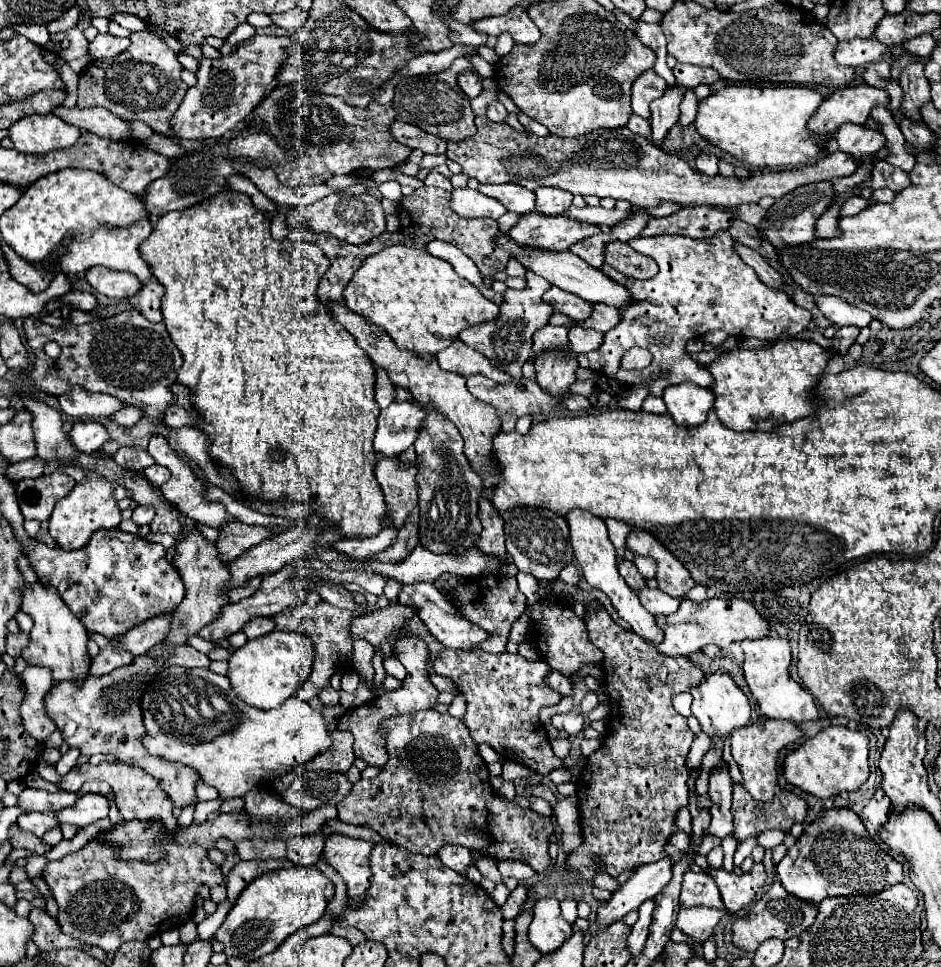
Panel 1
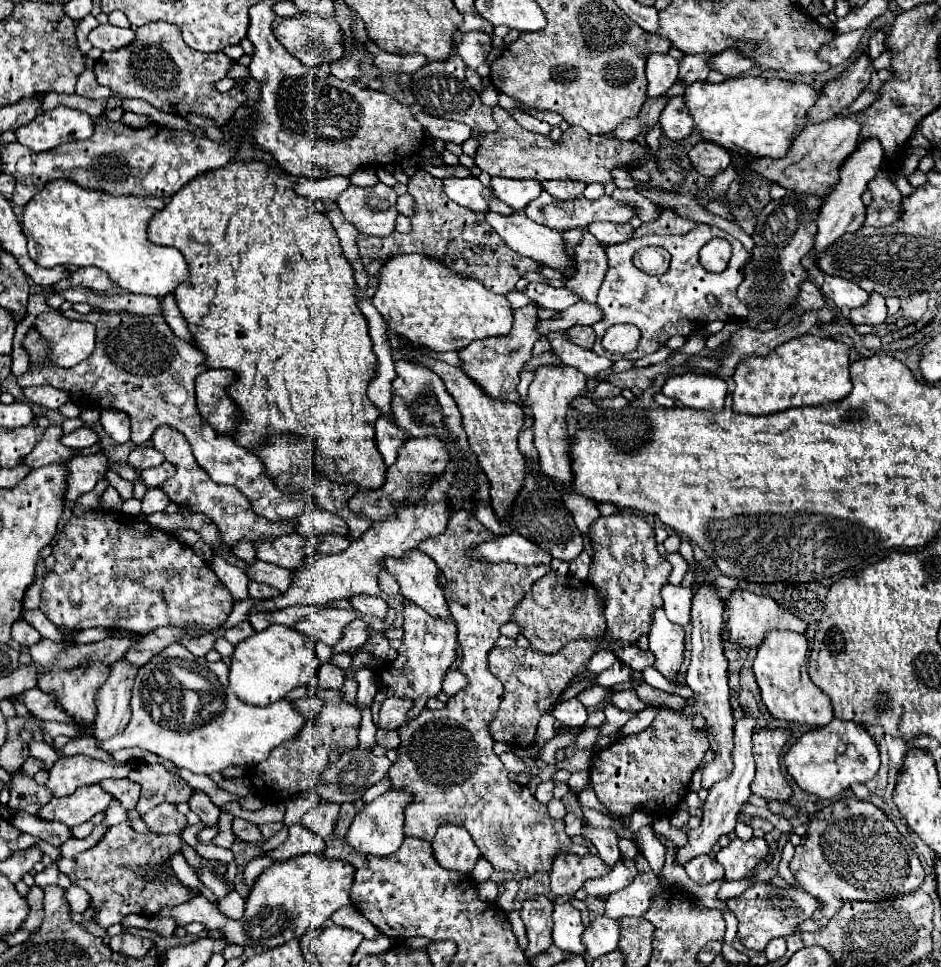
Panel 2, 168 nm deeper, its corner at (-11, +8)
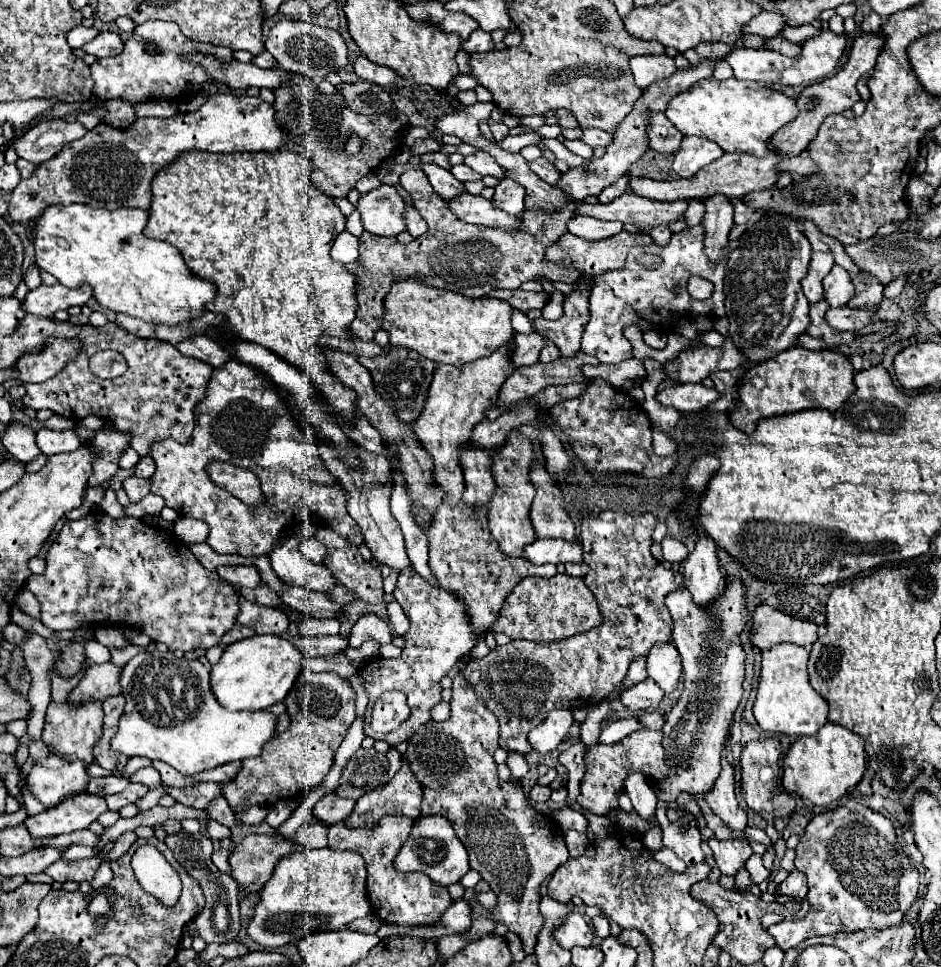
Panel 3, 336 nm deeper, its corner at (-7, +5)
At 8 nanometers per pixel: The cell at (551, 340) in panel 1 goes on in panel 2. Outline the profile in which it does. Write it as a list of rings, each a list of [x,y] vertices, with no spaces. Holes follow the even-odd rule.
[[[550,331],[546,335],[546,339],[552,345],[552,351],[562,359],[562,363],[566,363],[570,367],[576,367],[586,377],[596,377],[600,371],[612,367],[610,359],[600,357],[594,351],[572,343],[570,337],[566,335],[566,331]]]

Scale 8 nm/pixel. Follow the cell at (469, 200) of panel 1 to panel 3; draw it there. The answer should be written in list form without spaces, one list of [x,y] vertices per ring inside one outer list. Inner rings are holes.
[[[420,164],[422,172],[428,176],[434,192],[440,196],[440,198],[456,198],[458,194],[462,194],[464,186],[462,182],[458,182],[450,170],[444,170],[436,164]]]

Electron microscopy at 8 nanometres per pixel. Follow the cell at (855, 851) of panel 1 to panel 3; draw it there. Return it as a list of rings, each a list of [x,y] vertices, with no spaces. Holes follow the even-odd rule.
[[[848,800],[842,806],[834,810],[826,810],[812,818],[812,822],[806,826],[806,832],[796,846],[794,864],[808,878],[810,912],[800,922],[778,922],[768,928],[780,950],[796,948],[800,942],[820,934],[860,932],[868,928],[882,930],[882,928],[898,926],[902,924],[904,914],[908,912],[908,908],[912,906],[918,894],[918,870],[910,864],[910,858],[906,856],[904,848],[898,844],[892,822],[886,816],[854,800]]]

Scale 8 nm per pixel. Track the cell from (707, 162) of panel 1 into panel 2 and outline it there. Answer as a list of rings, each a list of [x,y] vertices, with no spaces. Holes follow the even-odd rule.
[[[734,77],[726,79],[718,85],[698,81],[686,89],[686,105],[690,109],[690,115],[694,119],[694,127],[702,133],[704,139],[690,151],[690,161],[692,165],[706,177],[716,177],[730,165],[730,153],[738,152],[741,155],[750,157],[770,157],[770,159],[780,159],[790,151],[792,141],[806,129],[806,119],[808,111],[816,105],[820,93],[810,87],[808,83],[798,83],[798,81],[784,81],[784,79],[762,79],[762,77]]]

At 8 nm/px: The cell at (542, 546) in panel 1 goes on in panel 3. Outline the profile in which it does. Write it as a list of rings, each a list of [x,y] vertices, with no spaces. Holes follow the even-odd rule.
[[[536,460],[530,472],[536,496],[530,508],[530,520],[538,538],[564,538],[568,542],[576,540],[576,526],[564,508],[564,498],[554,480]]]

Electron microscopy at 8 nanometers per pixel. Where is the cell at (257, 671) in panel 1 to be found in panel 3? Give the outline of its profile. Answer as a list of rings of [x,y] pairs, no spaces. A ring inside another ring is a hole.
[[[252,636],[224,648],[218,664],[210,670],[210,688],[226,710],[266,710],[282,702],[302,672],[302,654],[282,636]]]

